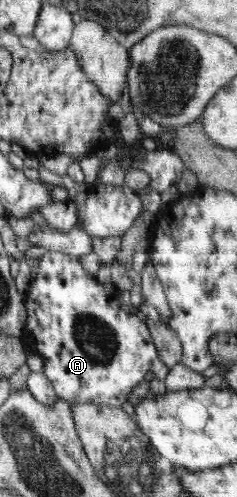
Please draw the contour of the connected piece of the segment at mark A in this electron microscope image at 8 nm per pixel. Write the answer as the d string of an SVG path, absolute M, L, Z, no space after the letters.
M50 250L45 253L45 255L41 255L40 258L38 258L38 261L38 273L30 282L29 290L25 293L25 310L27 312L27 319L21 339L27 347L35 347L35 351L37 351L39 355L45 357L45 376L49 377L55 396L72 405L75 403L97 405L98 403L107 403L107 405L111 405L111 407L121 407L123 403L127 403L131 389L133 389L137 383L141 385L140 383L145 379L147 371L151 370L151 375L155 375L154 377L156 379L165 379L167 372L171 370L171 368L167 367L158 358L158 350L152 340L150 328L140 320L136 314L129 314L121 308L121 299L117 297L119 290L112 282L108 284L101 283L95 276L87 274L83 265L79 261L79 257L75 254L69 255Z

